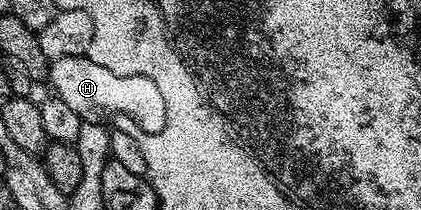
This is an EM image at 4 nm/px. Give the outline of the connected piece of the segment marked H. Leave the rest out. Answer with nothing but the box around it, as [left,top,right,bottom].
[50,56,167,132]

